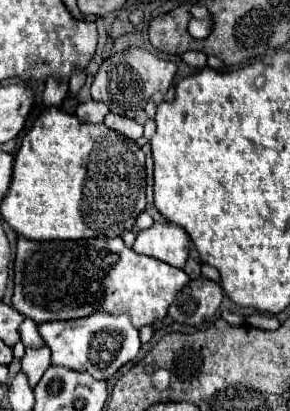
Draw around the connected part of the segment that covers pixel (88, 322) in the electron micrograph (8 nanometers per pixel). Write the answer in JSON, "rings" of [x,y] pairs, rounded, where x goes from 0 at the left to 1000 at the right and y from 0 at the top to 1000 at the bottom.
{"rings":[[[328,759],[238,783],[155,783],[134,793],[134,808],[155,837],[176,847],[183,886],[272,905],[307,905],[334,925],[383,920],[417,891],[466,876],[486,842],[479,808],[431,759],[417,759],[410,769],[376,759]]]}

